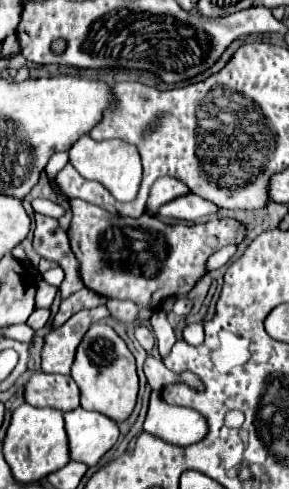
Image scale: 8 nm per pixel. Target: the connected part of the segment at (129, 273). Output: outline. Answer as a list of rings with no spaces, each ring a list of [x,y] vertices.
[[[71,199],[71,207],[73,207],[73,221],[67,233],[71,239],[71,249],[81,263],[81,279],[85,287],[103,297],[135,301],[143,309],[141,313],[143,317],[139,319],[149,319],[149,315],[155,309],[159,309],[161,299],[169,295],[175,297],[185,295],[203,277],[207,257],[225,245],[239,245],[245,235],[243,225],[231,217],[219,217],[195,225],[165,225],[163,221],[159,221],[149,213],[143,213],[137,219],[111,215],[101,207],[95,207],[83,199]]]

